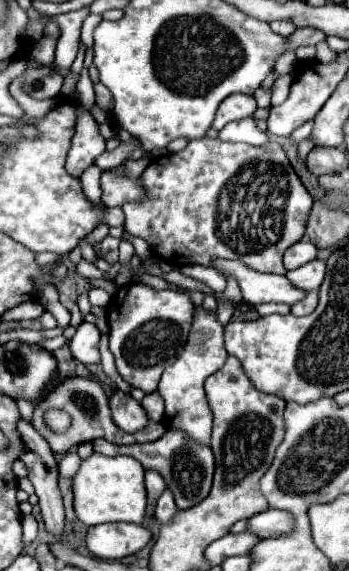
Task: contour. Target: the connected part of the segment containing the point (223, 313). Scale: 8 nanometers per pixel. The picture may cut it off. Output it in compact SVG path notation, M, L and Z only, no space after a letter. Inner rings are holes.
M219 301L219 309L217 309L217 321L219 321L221 325L227 325L227 323L231 321L231 317L233 317L233 311L235 311L235 307L233 307L233 305L227 305L227 303Z

